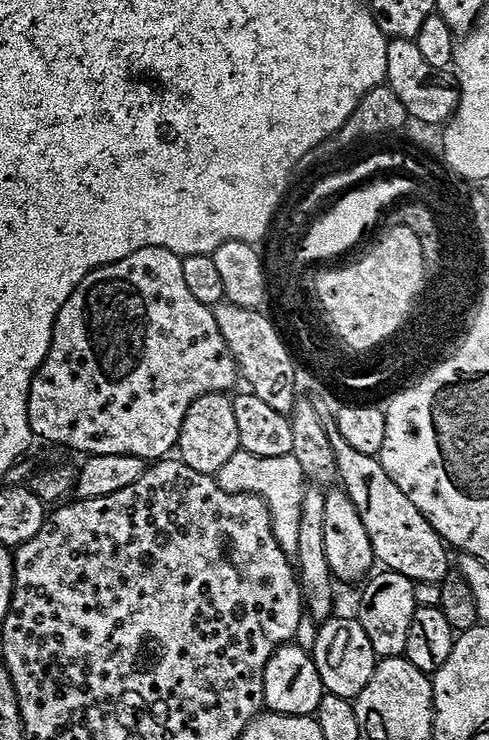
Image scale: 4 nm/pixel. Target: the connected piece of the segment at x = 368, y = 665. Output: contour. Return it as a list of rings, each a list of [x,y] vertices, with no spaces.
[[[356,618],[332,619],[325,619],[319,625],[310,648],[312,659],[316,661],[327,695],[355,701],[356,697],[362,694],[362,690],[366,690],[370,678],[374,678],[378,657],[374,646],[370,646],[370,638]]]

